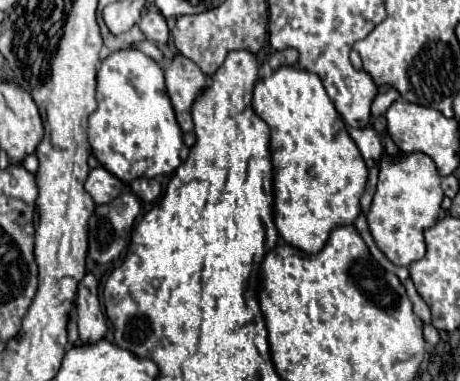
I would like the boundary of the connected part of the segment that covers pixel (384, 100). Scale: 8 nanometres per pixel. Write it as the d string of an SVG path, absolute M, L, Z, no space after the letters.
M389 90L389 92L385 92L385 94L377 94L377 98L373 100L373 106L371 106L371 114L373 114L373 118L379 118L379 116L383 116L385 112L387 112L387 108L393 104L393 102L397 102L397 100L401 100L401 94L397 92L397 90Z

